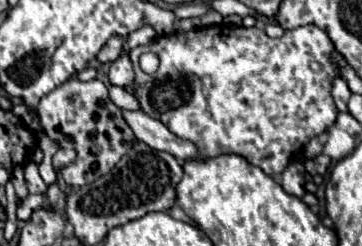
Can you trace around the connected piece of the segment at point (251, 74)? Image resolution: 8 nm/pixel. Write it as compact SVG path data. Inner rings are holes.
M219 24L217 28L211 26L185 34L159 36L149 46L129 50L135 68L131 90L147 116L161 120L179 138L195 142L205 158L237 154L253 166L261 166L263 162L263 172L267 176L277 176L287 168L293 152L299 154L311 138L335 124L337 108L331 98L331 78L337 74L337 68L329 62L331 50L333 42L329 36L313 24L287 30L283 38L269 38L259 28ZM141 52L155 52L161 58L159 80L157 76L141 72Z

